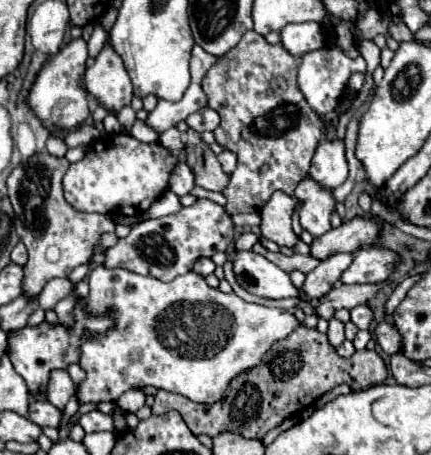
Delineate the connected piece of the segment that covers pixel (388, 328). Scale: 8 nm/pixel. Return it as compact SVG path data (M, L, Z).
M381 321L375 331L373 331L377 343L381 345L381 349L387 353L387 355L393 355L397 351L401 351L401 335L399 331L395 329L393 323L387 323L387 321Z

